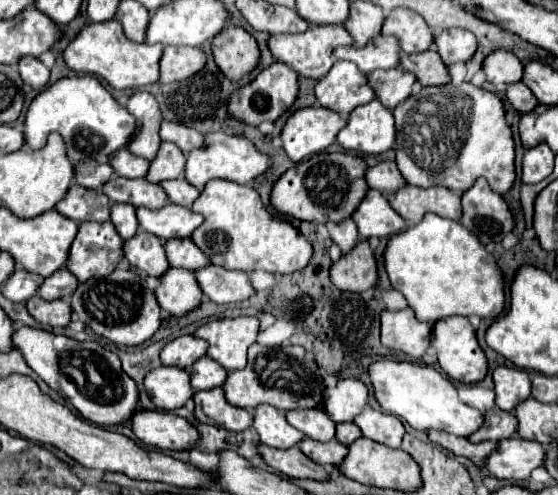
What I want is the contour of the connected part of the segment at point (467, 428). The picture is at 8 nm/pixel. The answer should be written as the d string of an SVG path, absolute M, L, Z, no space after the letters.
M380 360L370 366L370 380L382 410L406 420L414 430L420 430L420 432L444 430L454 436L468 438L470 434L480 430L484 424L484 414L464 404L458 398L454 384L426 364L420 366L416 362Z

